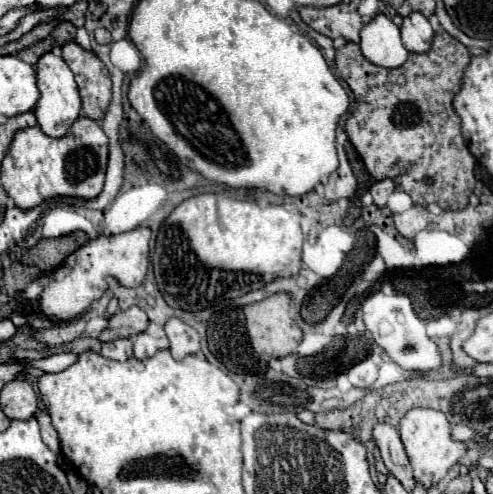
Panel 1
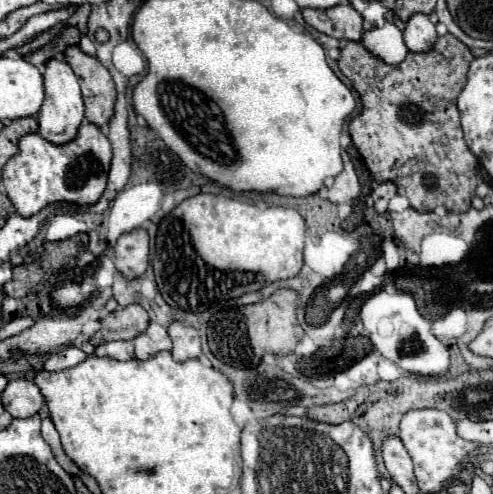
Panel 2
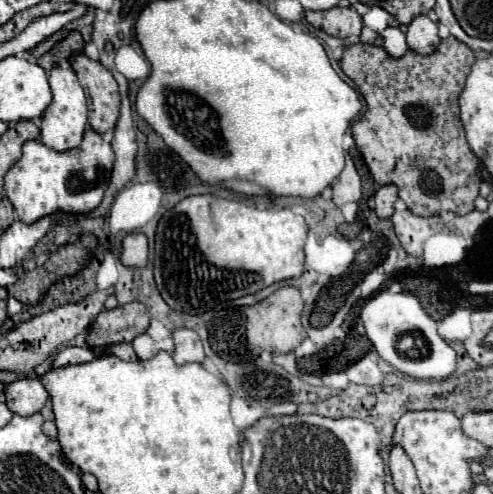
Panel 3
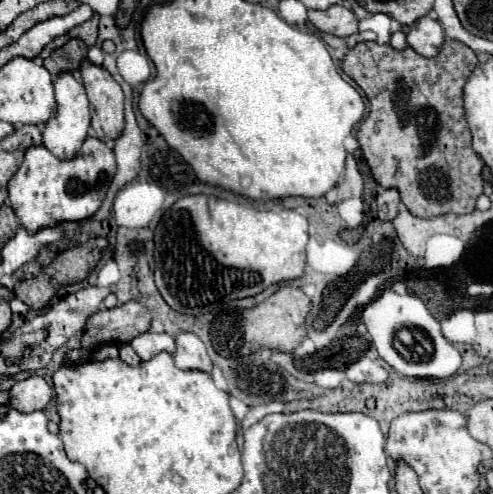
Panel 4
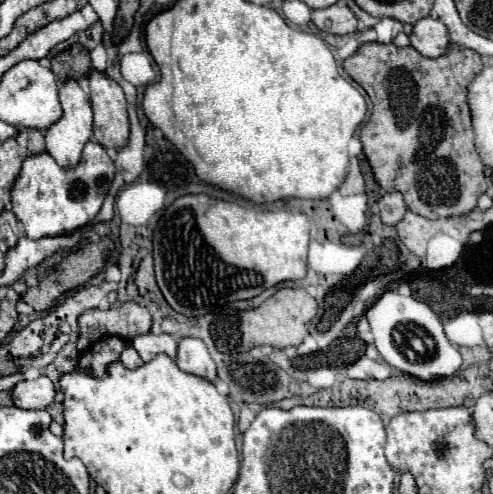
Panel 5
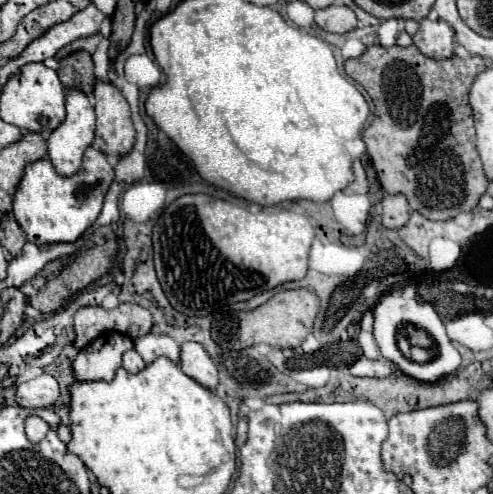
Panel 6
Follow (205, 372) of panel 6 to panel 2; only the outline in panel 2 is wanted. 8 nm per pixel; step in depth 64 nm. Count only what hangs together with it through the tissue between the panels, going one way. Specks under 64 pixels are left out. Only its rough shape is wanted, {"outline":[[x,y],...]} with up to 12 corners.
{"outline":[[174,322],[168,328],[176,362],[200,358],[200,334]]}

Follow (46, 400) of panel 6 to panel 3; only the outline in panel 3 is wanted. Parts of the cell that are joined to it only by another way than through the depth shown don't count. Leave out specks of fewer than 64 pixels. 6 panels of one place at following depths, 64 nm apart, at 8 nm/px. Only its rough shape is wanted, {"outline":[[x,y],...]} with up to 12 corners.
{"outline":[[38,378],[6,386],[6,406],[20,416],[42,410],[48,390]]}

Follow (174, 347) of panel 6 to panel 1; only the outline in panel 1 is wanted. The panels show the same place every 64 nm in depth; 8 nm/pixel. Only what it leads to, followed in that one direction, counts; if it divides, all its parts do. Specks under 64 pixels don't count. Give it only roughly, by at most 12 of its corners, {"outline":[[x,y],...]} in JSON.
{"outline":[[146,332],[134,338],[134,356],[146,360],[164,348],[168,338]]}

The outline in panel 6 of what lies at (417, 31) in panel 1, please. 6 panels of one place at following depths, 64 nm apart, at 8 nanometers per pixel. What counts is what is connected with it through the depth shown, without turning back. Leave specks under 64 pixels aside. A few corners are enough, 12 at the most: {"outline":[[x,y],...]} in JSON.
{"outline":[[420,22],[414,46],[428,58],[454,56],[454,28]]}

